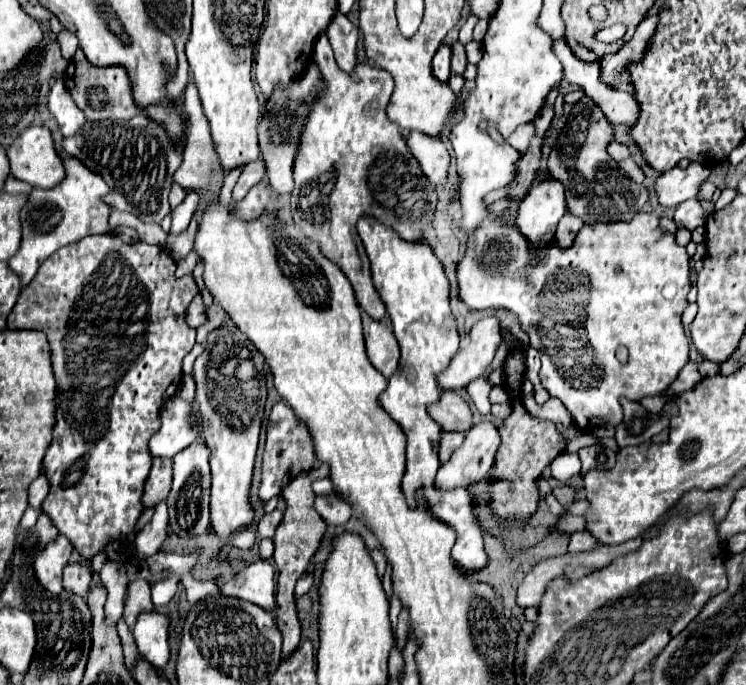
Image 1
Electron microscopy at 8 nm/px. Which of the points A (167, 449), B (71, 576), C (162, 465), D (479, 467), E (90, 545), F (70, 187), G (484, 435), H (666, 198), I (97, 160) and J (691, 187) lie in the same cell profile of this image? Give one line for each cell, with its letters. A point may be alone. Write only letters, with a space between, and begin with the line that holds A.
A
B
C
D G
E
F
H J
I

